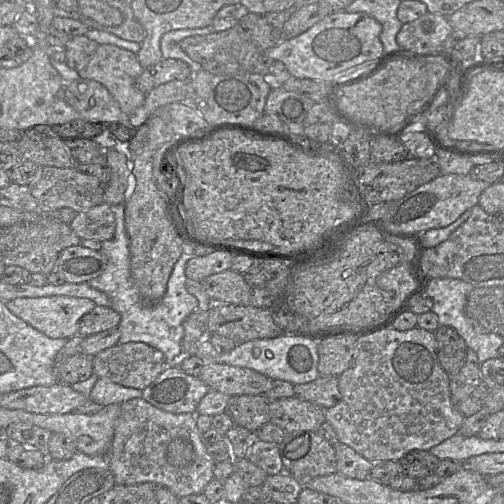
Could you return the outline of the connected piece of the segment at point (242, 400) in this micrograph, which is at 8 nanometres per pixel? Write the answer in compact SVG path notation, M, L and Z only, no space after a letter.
M265 395L230 396L226 413L235 426L257 432L269 422L269 401Z

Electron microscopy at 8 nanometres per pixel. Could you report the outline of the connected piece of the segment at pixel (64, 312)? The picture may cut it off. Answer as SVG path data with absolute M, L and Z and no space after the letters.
M64 295L19 297L6 305L14 315L54 339L77 334L81 318L96 306L88 298Z

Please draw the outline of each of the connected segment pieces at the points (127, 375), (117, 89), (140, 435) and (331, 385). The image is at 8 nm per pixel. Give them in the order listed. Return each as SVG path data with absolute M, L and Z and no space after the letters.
M144 342L111 346L93 357L93 371L125 387L143 390L166 368L166 357Z
M101 44L80 67L78 74L79 78L81 79L94 80L104 85L113 96L113 98L117 101L121 110L129 116L133 117L133 122L135 122L135 116L138 113L138 109L143 105L146 96L145 93L136 87L136 79L142 74L143 70L144 68L140 64L137 58L137 54L134 52L112 44Z
M142 398L120 404L121 413L115 426L110 449L110 467L115 483L135 485L154 483L167 488L178 498L203 493L214 479L215 462L208 454L196 425L196 413L173 414L159 409Z
M320 375L314 381L294 385L294 394L324 409L330 408L340 400L338 377Z

